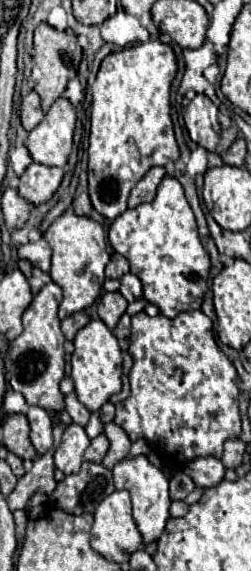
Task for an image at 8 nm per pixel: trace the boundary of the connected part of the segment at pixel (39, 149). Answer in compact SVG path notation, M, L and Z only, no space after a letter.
M56 99L44 119L30 131L26 147L36 163L62 167L72 149L76 113L68 99Z

